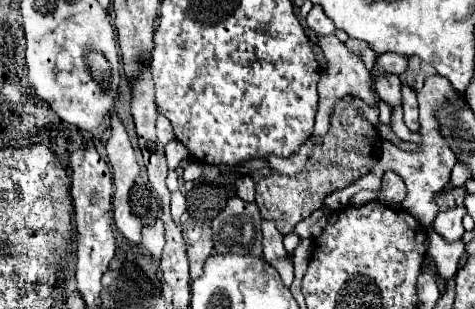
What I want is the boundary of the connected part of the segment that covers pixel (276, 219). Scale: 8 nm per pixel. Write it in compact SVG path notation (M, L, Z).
M350 96L336 100L330 116L330 128L322 138L314 138L314 150L304 170L296 176L266 174L256 184L256 206L260 208L262 218L274 222L282 234L290 234L300 220L322 208L324 198L330 192L344 188L368 174L380 158L380 146L382 140L378 130L366 122L366 118L362 118L362 110L350 102Z

